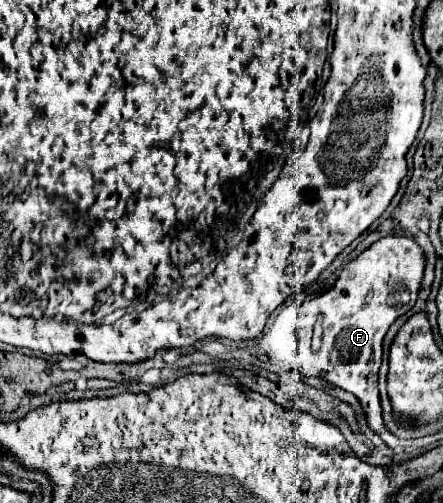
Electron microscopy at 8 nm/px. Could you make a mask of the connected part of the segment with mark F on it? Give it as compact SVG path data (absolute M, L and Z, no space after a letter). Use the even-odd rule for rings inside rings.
M383 237L377 243L373 243L369 249L365 249L355 261L347 263L341 277L337 279L337 283L323 293L317 299L311 299L307 303L303 303L301 313L315 313L315 321L321 319L321 346L320 348L314 347L313 343L316 342L316 325L313 329L312 349L311 351L311 335L309 331L303 331L303 335L299 337L299 353L297 353L297 369L303 375L311 375L311 377L319 377L335 387L341 387L349 393L353 393L367 417L367 423L371 427L373 433L377 433L387 447L397 447L403 445L405 441L393 437L381 419L381 405L379 405L379 391L377 391L377 371L381 367L381 357L383 357L383 337L387 333L387 329L391 327L391 323L401 317L405 311L409 311L417 299L419 293L419 283L423 279L423 251L421 247L409 239L409 237Z

